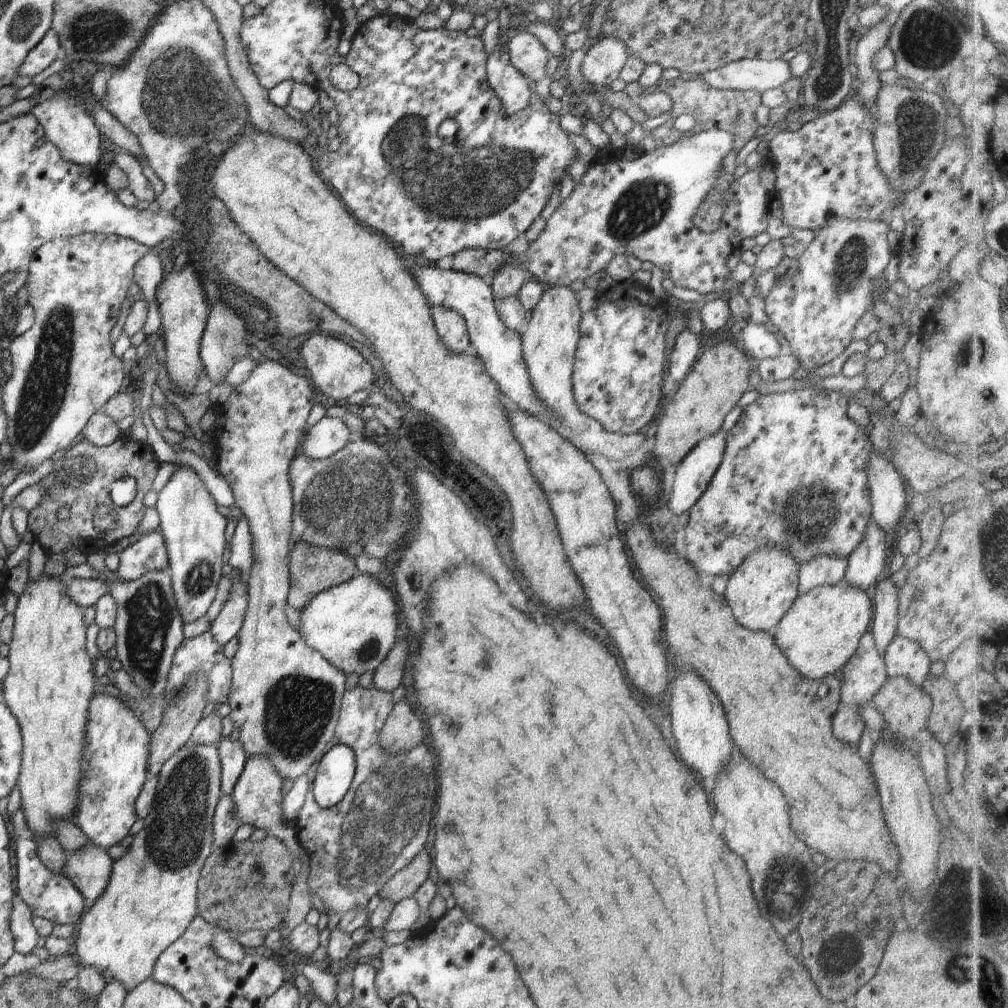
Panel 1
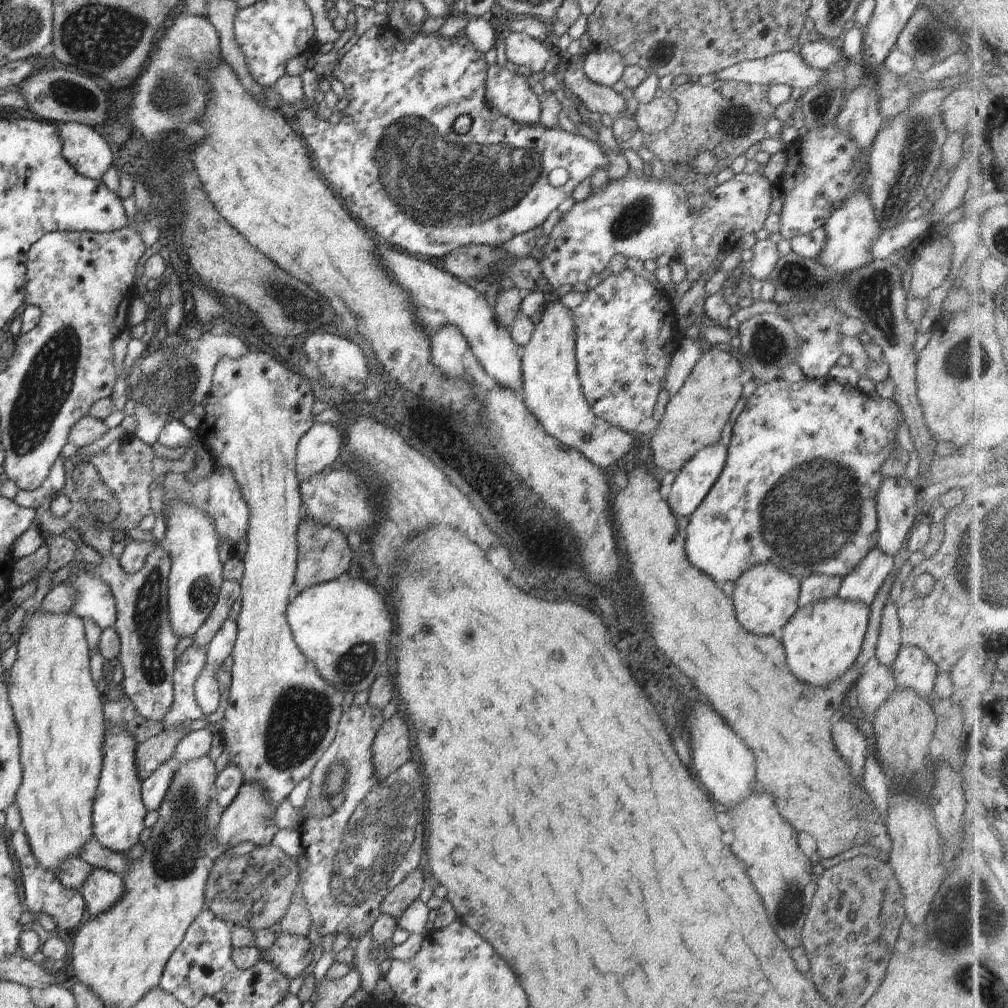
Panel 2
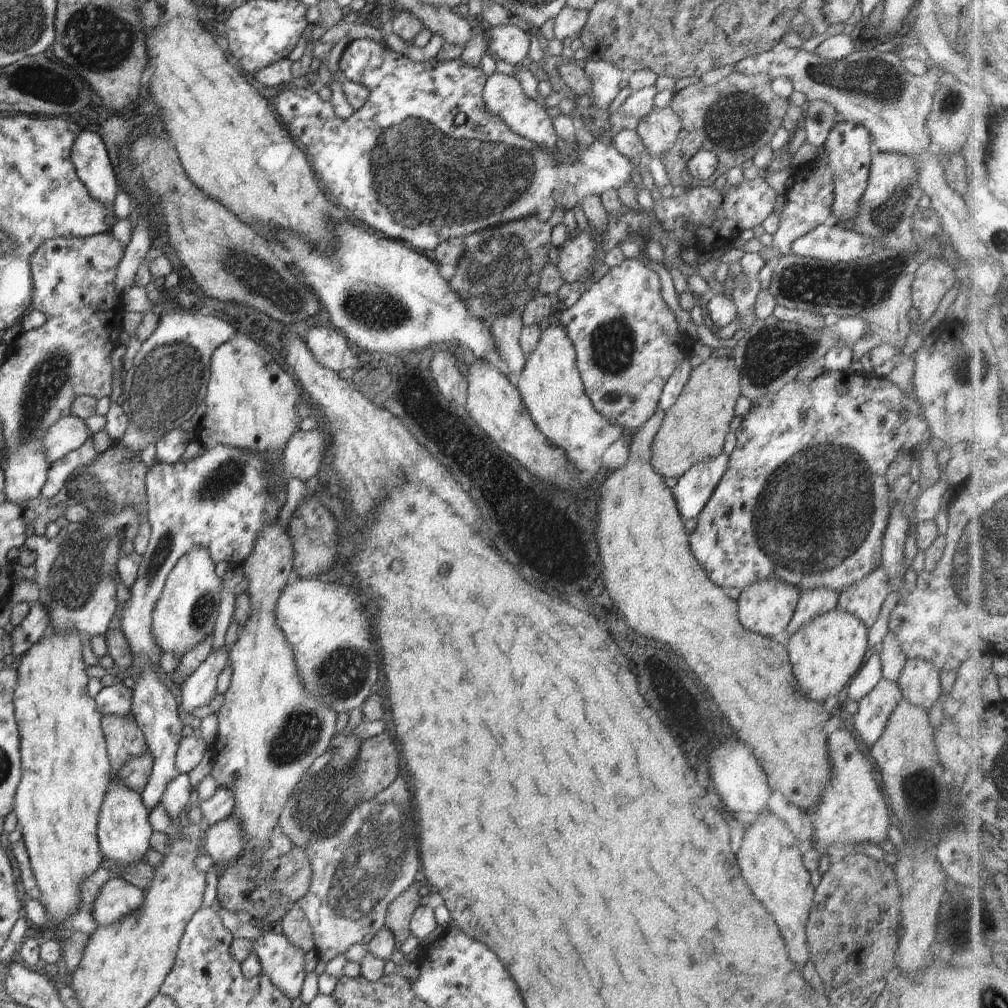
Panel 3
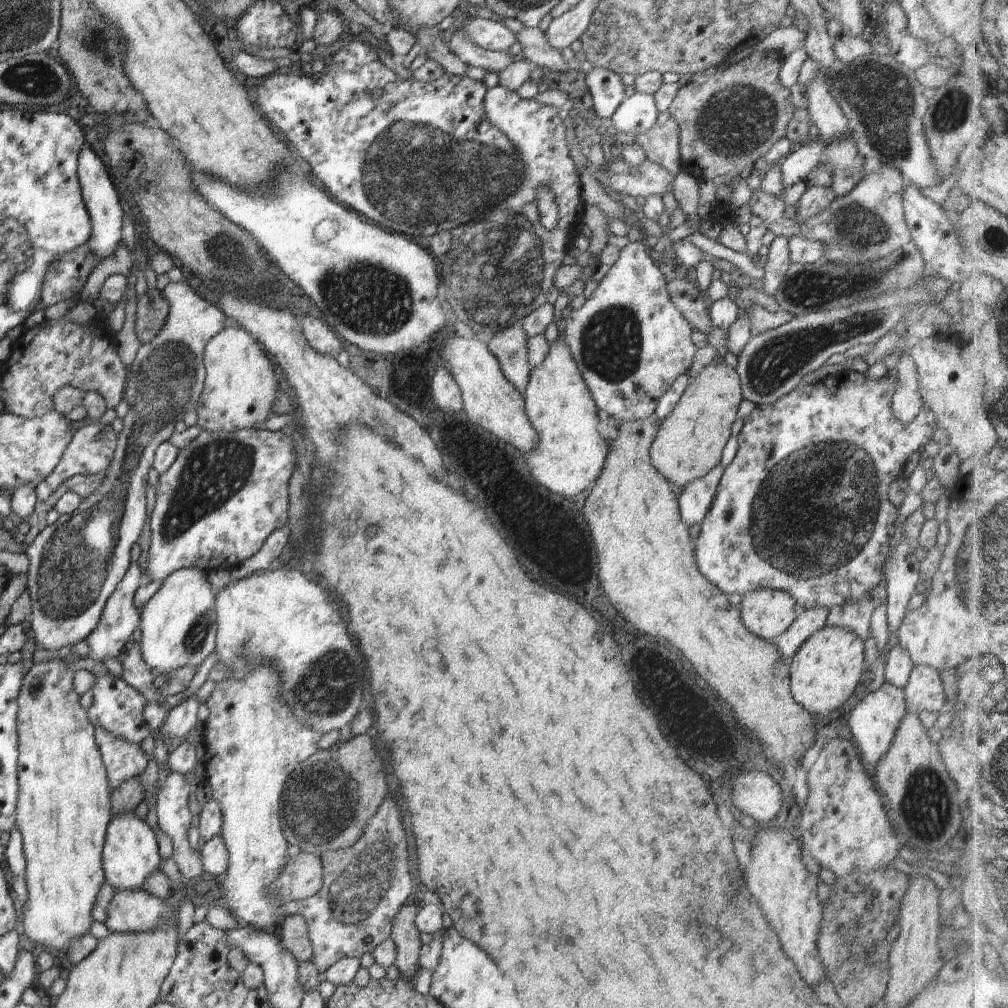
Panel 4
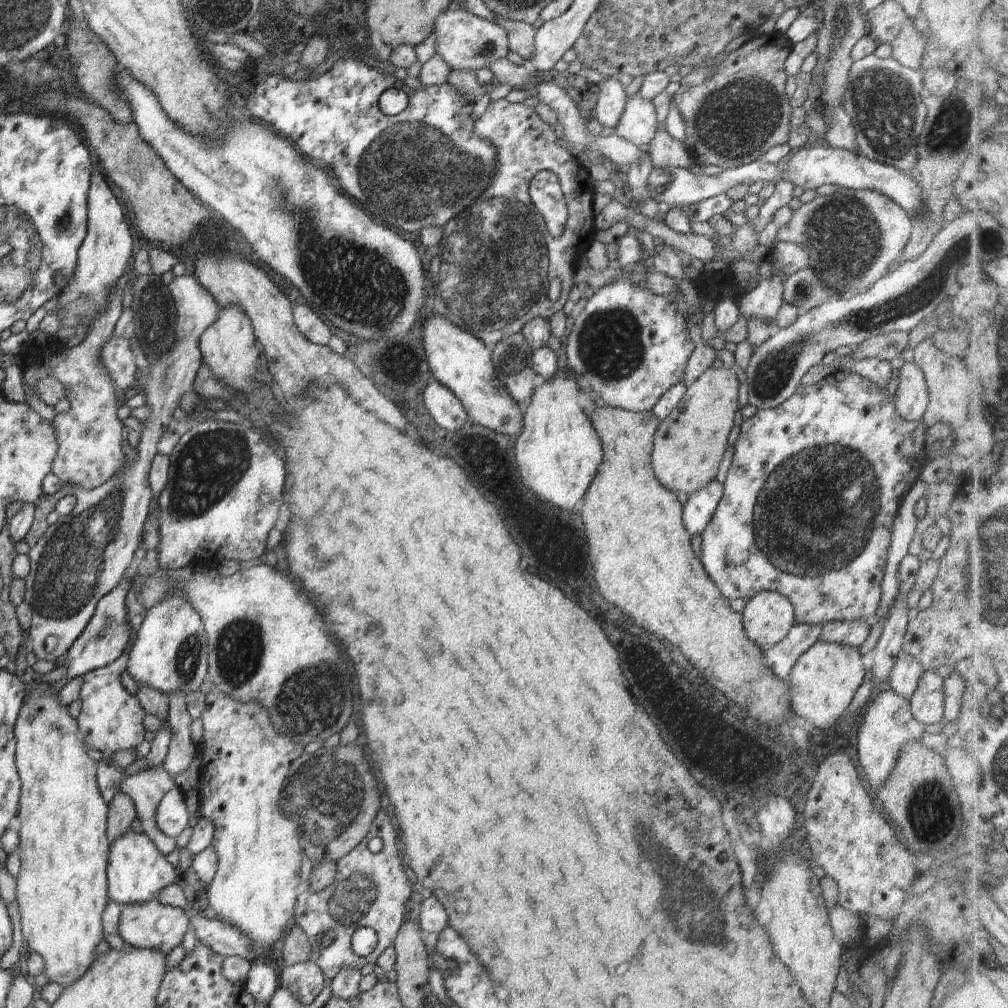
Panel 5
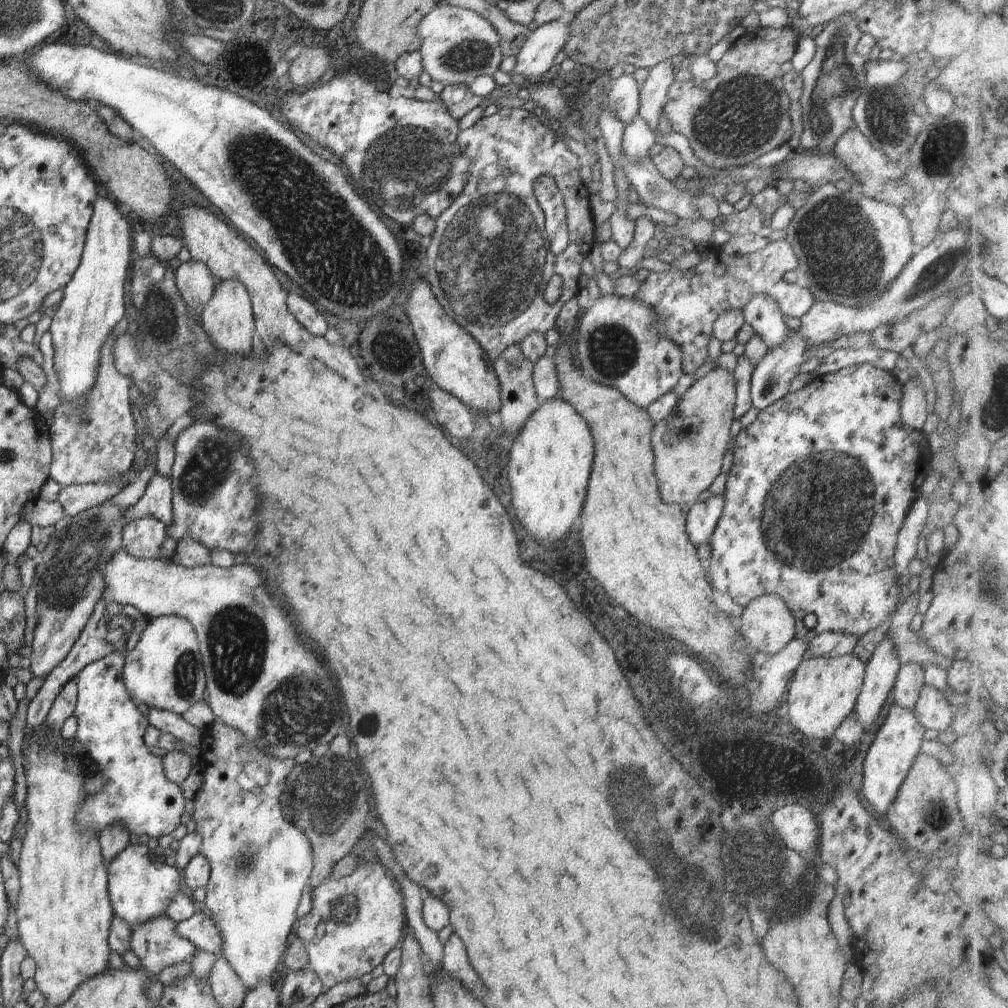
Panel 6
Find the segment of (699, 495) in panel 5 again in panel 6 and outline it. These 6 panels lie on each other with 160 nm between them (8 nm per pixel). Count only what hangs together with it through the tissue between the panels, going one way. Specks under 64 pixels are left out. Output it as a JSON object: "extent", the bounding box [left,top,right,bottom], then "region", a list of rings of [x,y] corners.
{"extent":[685,494,724,547],"region":[[[706,494],[685,515],[686,532],[696,547],[709,544],[724,508],[723,495]]]}

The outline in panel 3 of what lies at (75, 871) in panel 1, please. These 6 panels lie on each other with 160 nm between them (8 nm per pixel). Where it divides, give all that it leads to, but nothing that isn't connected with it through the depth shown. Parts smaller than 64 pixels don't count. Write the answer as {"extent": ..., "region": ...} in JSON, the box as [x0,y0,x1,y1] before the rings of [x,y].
{"extent":[90,876,143,925],"region":[[[112,876],[100,887],[90,913],[98,925],[112,924],[139,909],[143,900],[143,890],[123,878]]]}

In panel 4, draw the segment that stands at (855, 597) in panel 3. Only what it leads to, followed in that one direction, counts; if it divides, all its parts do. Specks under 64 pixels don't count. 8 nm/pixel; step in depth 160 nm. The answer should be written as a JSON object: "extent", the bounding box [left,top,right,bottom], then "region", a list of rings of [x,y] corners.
{"extent":[826,597,875,641],"region":[[[862,597],[857,601],[840,603],[838,606],[829,608],[826,625],[844,627],[865,641],[872,637],[871,616],[875,608],[871,597]]]}

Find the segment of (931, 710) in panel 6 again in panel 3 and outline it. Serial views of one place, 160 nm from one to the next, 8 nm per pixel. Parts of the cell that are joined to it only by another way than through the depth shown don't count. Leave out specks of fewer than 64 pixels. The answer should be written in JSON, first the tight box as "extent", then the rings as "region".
{"extent":[896,659,941,711],"region":[[[906,659],[896,683],[904,700],[926,711],[932,709],[941,698],[939,671],[927,660]]]}

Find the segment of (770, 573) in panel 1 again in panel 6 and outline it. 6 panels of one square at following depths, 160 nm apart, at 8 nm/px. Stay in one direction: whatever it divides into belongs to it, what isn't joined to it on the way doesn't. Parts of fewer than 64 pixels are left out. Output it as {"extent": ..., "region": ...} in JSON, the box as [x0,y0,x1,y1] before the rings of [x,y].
{"extent":[738,594,795,654],"region":[[[763,594],[752,599],[743,608],[740,622],[742,626],[738,628],[739,634],[746,640],[747,648],[751,652],[776,654],[795,637],[795,618],[783,598],[777,594]]]}

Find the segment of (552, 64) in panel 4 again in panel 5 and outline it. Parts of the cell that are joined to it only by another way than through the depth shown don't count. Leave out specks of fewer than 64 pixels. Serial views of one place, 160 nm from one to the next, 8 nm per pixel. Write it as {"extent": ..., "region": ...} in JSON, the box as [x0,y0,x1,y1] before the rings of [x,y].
{"extent":[496,17,537,61],"region":[[[498,17],[496,24],[500,25],[507,32],[509,49],[520,54],[527,61],[533,57],[535,34],[537,29],[524,21],[511,21]]]}

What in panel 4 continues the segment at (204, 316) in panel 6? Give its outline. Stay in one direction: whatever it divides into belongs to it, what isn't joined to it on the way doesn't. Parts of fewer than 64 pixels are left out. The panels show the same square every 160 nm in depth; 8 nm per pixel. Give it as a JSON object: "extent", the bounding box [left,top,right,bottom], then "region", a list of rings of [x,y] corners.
{"extent":[195,326,278,433],"region":[[[240,326],[226,327],[222,332],[213,336],[205,348],[203,363],[207,372],[205,385],[195,410],[198,414],[198,425],[202,431],[217,433],[220,431],[234,432],[240,429],[254,429],[262,424],[270,416],[274,402],[277,402],[278,379],[273,371],[273,361],[266,351],[262,349],[260,342],[247,330]]]}

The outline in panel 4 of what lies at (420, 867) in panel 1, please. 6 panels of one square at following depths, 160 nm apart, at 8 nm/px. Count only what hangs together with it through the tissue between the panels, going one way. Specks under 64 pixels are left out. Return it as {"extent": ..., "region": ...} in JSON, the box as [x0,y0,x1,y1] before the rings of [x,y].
{"extent":[391,904,422,983],"region":[[[404,904],[392,924],[391,940],[397,950],[395,966],[400,977],[412,983],[419,969],[419,953],[422,948],[420,932],[415,924],[419,907],[417,904]]]}

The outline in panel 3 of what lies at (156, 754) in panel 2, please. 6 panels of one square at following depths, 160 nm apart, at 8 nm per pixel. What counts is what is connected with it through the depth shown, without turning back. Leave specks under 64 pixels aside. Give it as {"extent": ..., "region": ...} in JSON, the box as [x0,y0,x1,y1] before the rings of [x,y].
{"extent":[114,748,153,794],"region":[[[147,748],[144,754],[130,757],[115,773],[114,779],[118,779],[124,786],[135,790],[138,794],[144,790],[148,777],[153,767],[153,756]]]}

